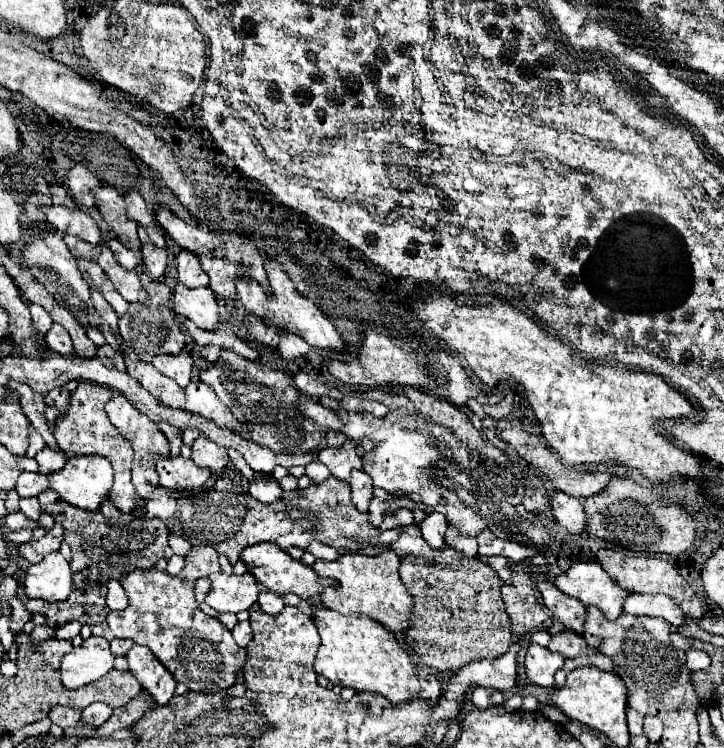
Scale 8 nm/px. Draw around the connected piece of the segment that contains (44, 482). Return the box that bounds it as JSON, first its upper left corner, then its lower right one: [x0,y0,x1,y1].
[16,473,48,497]

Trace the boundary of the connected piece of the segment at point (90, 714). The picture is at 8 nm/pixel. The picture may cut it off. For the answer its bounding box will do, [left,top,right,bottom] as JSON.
[82,703,112,727]

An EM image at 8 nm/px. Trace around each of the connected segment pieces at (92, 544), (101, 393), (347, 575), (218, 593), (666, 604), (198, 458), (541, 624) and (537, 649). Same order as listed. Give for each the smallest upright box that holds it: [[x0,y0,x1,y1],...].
[[44,501,168,629],[54,381,136,513],[314,549,412,633],[206,573,260,613],[624,593,686,625],[192,437,230,473],[500,559,552,637],[526,645,564,689]]

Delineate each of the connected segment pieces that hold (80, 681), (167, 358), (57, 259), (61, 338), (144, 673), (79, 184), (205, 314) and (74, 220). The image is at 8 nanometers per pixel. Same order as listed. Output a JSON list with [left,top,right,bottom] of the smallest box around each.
[[62,637,114,689],[152,351,192,387],[22,231,100,329],[44,323,74,357],[128,645,176,705],[68,165,100,207],[172,283,220,331],[44,205,102,247]]

